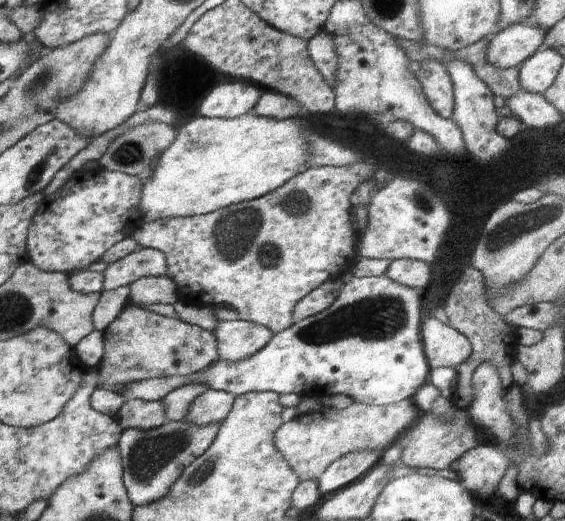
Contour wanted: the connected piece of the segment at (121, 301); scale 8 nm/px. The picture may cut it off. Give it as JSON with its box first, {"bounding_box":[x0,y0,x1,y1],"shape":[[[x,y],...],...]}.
{"bounding_box":[93,285,130,332],"shape":[[[129,285],[101,292],[101,297],[93,311],[93,326],[96,330],[103,332],[118,317],[123,307],[130,301],[129,293]]]}

